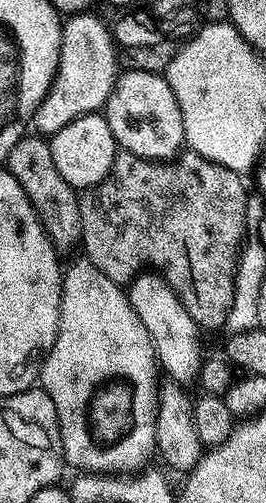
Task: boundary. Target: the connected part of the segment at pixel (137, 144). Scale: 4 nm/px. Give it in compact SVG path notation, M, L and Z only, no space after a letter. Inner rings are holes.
M125 70L118 73L103 113L118 147L126 154L168 160L182 149L185 136L183 117L166 75L152 70Z

